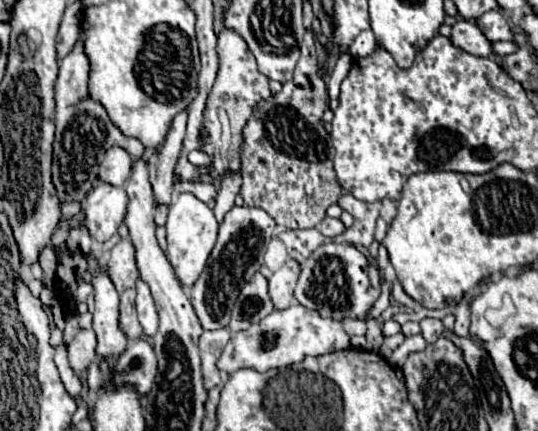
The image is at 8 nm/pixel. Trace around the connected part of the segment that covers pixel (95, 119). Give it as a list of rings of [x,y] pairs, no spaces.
[[[78,39],[74,49],[64,59],[60,59],[60,73],[56,81],[56,139],[52,181],[62,201],[82,201],[86,197],[86,193],[94,187],[94,181],[98,181],[98,161],[110,147],[124,147],[126,151],[132,151],[132,157],[142,157],[144,153],[144,145],[134,137],[126,137],[110,121],[106,109],[88,95],[88,75],[90,61],[84,53],[82,39]]]

